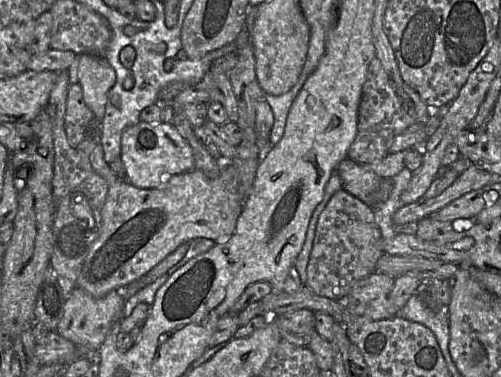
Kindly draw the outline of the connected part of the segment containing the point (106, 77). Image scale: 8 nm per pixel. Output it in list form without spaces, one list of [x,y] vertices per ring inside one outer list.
[[[82,54],[78,64],[78,79],[87,107],[102,120],[108,93],[116,82],[115,70],[103,56]]]

